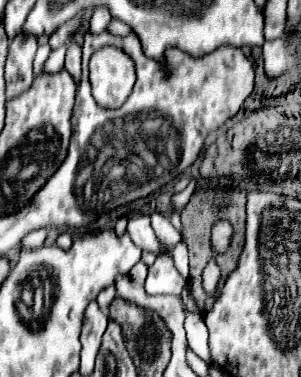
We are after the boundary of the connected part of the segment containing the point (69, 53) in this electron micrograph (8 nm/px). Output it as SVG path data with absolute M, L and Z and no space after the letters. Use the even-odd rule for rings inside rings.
M70 40L68 42L68 50L66 50L66 70L74 76L74 80L78 82L80 78L80 56L82 56L82 50L80 50L80 44Z

